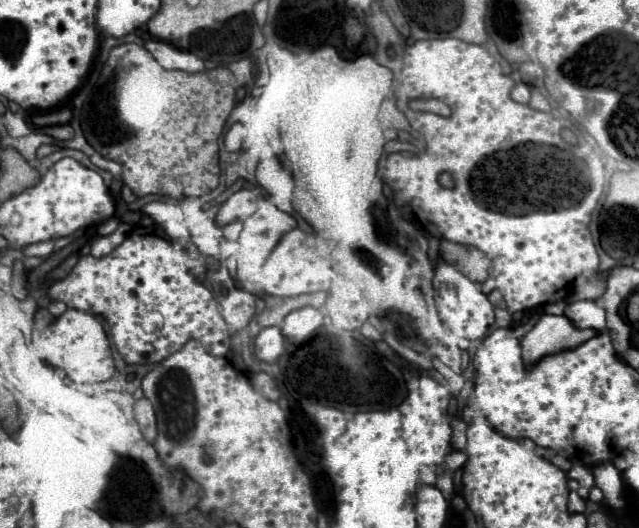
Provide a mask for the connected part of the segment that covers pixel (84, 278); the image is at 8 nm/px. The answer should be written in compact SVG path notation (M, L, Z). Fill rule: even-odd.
M133 231L127 239L109 255L95 259L83 255L71 273L51 285L51 299L67 303L67 307L87 311L91 315L103 315L117 351L129 365L155 365L179 351L189 339L197 339L211 355L225 357L231 345L227 323L219 313L219 305L213 293L199 283L185 263L183 253L175 249L171 239ZM149 311L159 311L165 319L163 327L153 333L145 333L141 319Z

